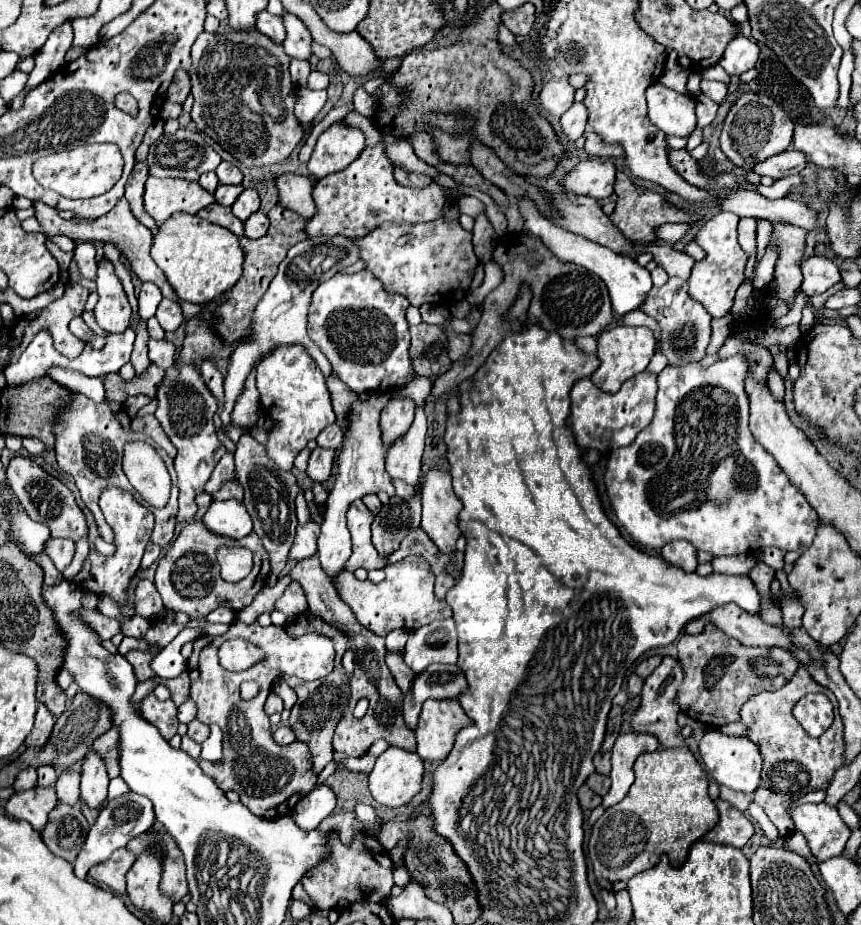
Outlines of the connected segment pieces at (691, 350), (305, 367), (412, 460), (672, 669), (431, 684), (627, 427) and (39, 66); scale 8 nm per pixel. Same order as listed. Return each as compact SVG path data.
M669 278L661 288L653 286L643 300L641 310L655 318L659 324L659 344L657 350L663 350L663 356L669 358L671 366L683 366L699 362L705 356L705 350L711 342L711 316L707 310L687 294L687 282L681 278Z
M279 346L279 350L273 350L257 366L257 388L265 414L275 420L267 440L267 454L281 470L291 470L295 456L307 442L335 422L323 372L315 366L315 360L307 354L305 346Z
M419 406L415 410L415 420L413 420L409 432L387 450L385 468L393 480L403 480L411 486L419 484L425 432L427 432L427 420L425 420L423 408Z
M665 656L663 662L645 678L643 690L641 690L641 702L637 710L631 716L631 732L635 734L653 734L659 740L661 748L679 748L687 746L685 738L681 736L681 726L677 724L679 704L677 704L677 690L683 684L683 664L679 664L679 658Z
M431 664L425 672L415 676L413 686L403 700L403 720L407 728L415 732L415 726L419 722L419 710L425 700L459 698L463 690L467 690L467 678L457 664Z
M637 374L629 378L619 392L607 394L599 390L591 378L581 378L571 388L571 416L567 418L567 426L571 428L575 442L579 448L595 448L599 452L611 452L615 448L627 446L635 440L637 432L643 430L655 412L655 374Z
M64 22L53 30L53 34L49 36L49 40L45 42L43 50L39 50L39 54L35 54L35 68L31 70L29 82L25 88L33 88L39 86L43 80L47 80L51 74L55 74L63 64L65 64L65 52L69 50L73 40L73 30L71 30L71 22Z

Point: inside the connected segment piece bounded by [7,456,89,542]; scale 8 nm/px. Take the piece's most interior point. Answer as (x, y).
(47, 500)

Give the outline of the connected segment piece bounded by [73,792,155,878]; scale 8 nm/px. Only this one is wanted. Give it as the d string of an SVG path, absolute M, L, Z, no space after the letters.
M129 792L125 796L113 798L107 802L107 806L101 808L97 822L89 828L87 840L83 844L83 850L79 852L79 858L75 860L73 868L75 868L75 876L77 878L85 878L87 872L97 866L99 862L107 860L117 848L123 848L131 838L135 838L137 834L141 834L143 830L149 830L155 822L155 814L153 814L153 806L149 798L143 798L135 792Z

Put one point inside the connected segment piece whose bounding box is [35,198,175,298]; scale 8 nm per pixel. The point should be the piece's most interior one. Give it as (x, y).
(120, 227)

